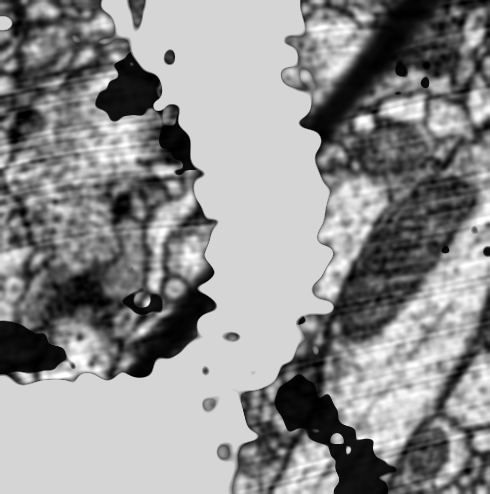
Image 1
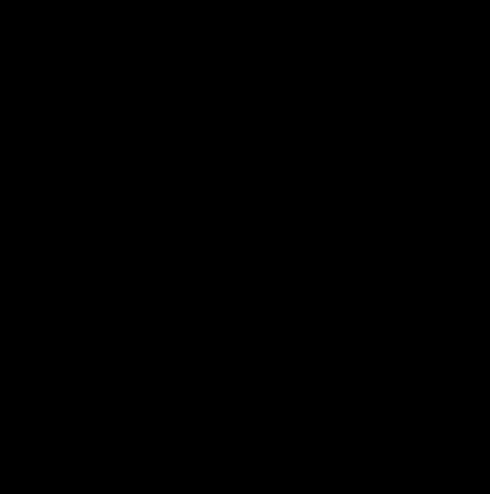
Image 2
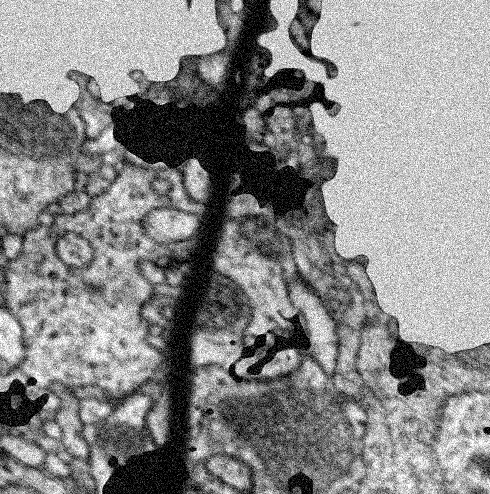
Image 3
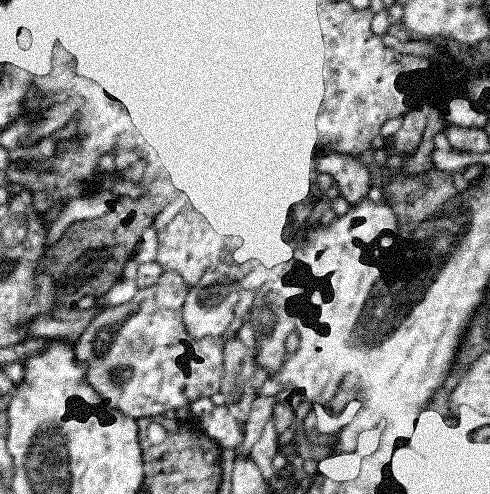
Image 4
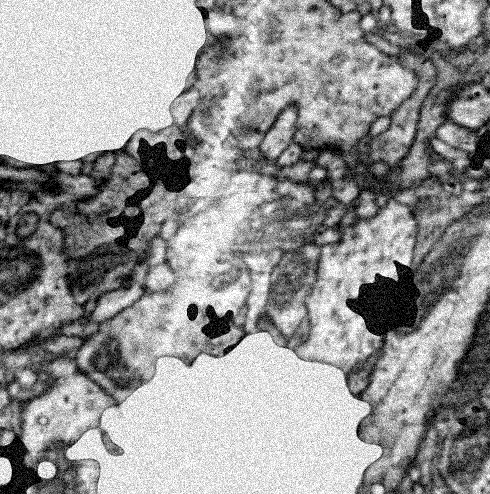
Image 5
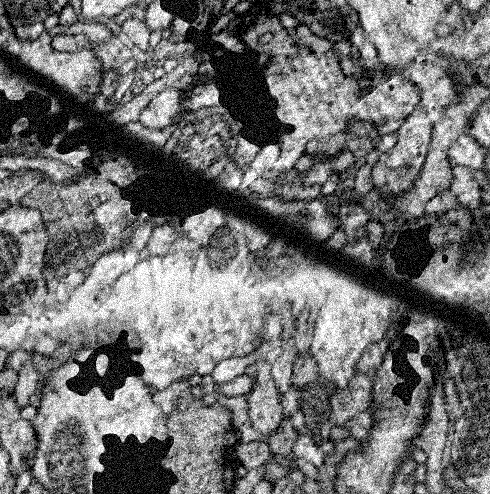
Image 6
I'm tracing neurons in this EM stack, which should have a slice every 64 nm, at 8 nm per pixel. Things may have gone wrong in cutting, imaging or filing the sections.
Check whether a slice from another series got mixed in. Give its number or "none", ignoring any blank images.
3

